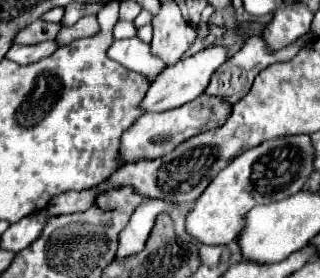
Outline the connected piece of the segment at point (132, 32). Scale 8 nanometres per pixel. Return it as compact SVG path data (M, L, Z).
M119 20L113 28L114 39L124 39L136 36L137 28L132 21Z

